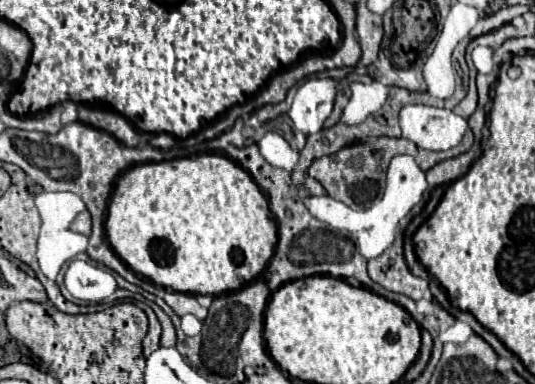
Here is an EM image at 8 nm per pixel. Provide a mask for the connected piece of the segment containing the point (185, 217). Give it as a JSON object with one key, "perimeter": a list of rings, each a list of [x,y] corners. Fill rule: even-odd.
{"perimeter":[[[201,154],[195,158],[179,158],[179,160],[165,160],[165,162],[149,162],[149,164],[137,164],[133,168],[129,168],[127,172],[123,172],[123,176],[119,178],[115,192],[111,196],[109,202],[109,210],[107,210],[107,220],[105,220],[105,234],[107,240],[113,248],[113,252],[137,274],[141,274],[143,278],[149,278],[153,284],[173,290],[173,292],[183,292],[183,294],[205,294],[205,296],[219,296],[221,292],[231,292],[231,290],[239,290],[245,284],[249,284],[251,280],[255,280],[267,266],[269,258],[273,256],[275,244],[277,244],[277,224],[275,218],[269,210],[267,198],[261,192],[261,188],[253,182],[253,178],[239,166],[235,164],[231,158],[227,156],[219,156],[219,154]]]}

